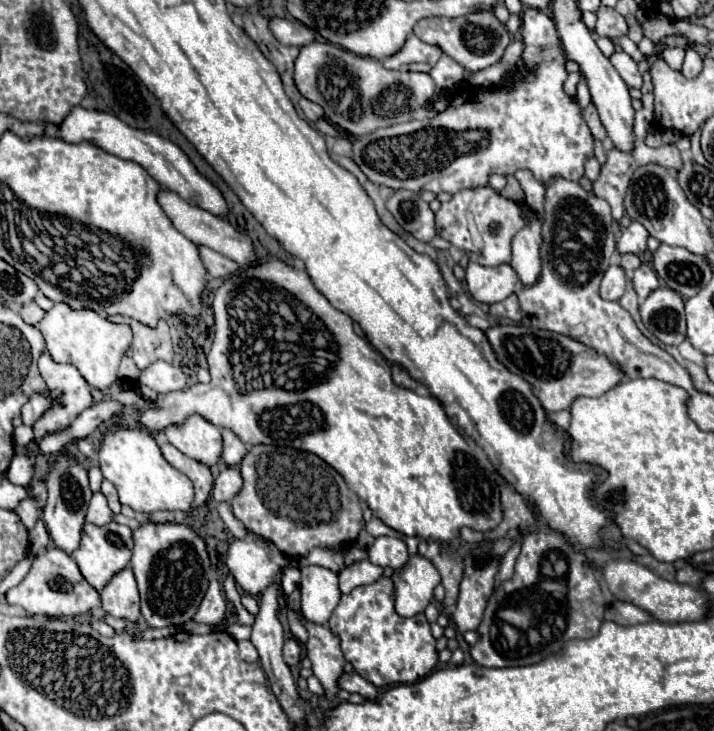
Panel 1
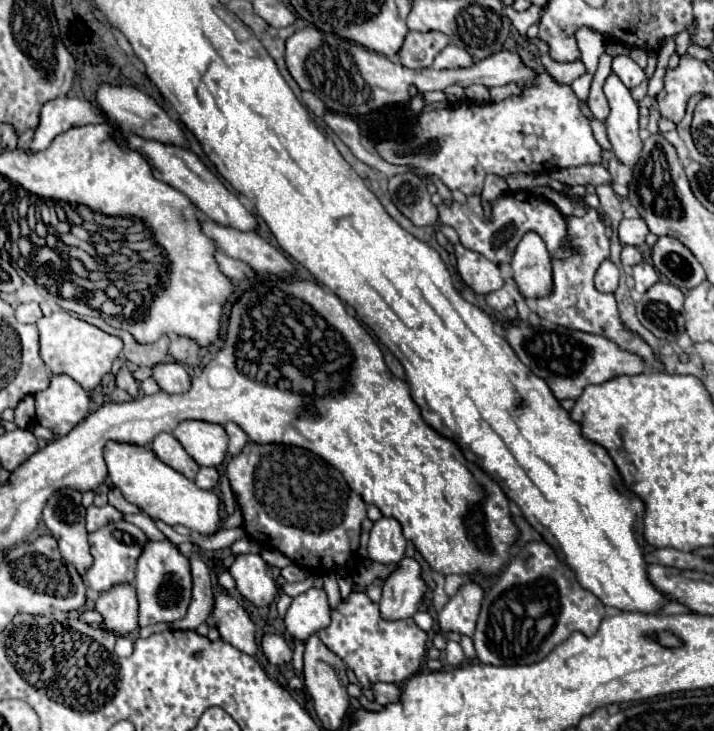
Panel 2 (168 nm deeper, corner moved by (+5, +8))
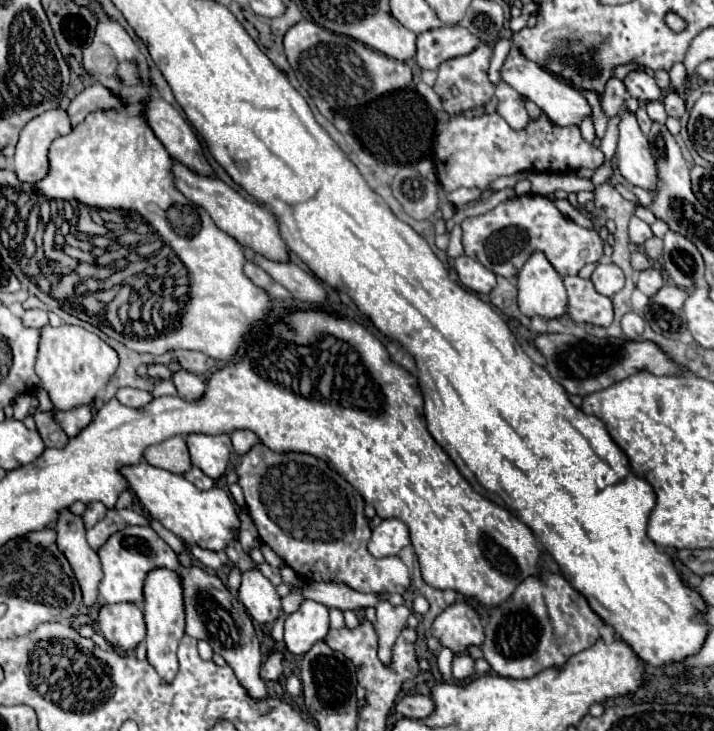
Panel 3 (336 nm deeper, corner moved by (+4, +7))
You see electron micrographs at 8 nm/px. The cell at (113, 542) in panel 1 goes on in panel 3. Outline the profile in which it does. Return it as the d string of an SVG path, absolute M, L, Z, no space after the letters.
M136 525L126 527L118 533L114 533L98 553L102 567L104 567L104 579L100 583L100 595L106 603L142 603L144 601L144 579L152 569L166 567L166 569L178 569L178 557L170 549L168 543L164 543L150 527Z

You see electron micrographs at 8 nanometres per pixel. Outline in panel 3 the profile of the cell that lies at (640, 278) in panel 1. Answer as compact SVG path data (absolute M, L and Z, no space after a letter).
M646 269L646 271L640 271L640 279L638 279L638 289L642 293L646 293L648 297L656 295L658 289L664 285L664 279L660 275L660 271L656 269Z

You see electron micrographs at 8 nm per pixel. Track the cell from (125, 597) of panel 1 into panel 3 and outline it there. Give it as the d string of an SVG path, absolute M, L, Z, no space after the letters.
M134 603L104 605L96 623L116 651L134 651L146 637L142 611Z

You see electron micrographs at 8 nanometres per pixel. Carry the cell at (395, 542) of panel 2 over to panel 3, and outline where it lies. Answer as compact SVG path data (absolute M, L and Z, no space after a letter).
M384 519L378 527L374 527L368 551L374 557L388 557L398 555L398 551L406 545L410 545L408 527L400 519Z

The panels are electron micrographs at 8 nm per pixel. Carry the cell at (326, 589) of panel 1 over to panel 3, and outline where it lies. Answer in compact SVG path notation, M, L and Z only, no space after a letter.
M306 599L284 623L284 643L294 655L304 655L316 641L322 641L330 629L328 609Z

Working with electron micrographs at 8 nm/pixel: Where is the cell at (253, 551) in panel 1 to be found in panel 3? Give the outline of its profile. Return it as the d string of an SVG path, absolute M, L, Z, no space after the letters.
M260 571L242 573L240 601L256 623L272 623L280 615L280 597L274 585Z

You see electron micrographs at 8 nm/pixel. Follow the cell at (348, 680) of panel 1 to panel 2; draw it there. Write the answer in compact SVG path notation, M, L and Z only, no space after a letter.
M375 682L371 686L373 694L375 694L375 702L385 706L389 702L397 702L399 700L399 688L395 684L385 684L385 682Z

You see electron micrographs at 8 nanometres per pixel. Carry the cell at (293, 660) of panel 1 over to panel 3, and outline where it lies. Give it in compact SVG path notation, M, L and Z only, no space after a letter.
M272 651L260 669L260 677L264 681L276 681L280 677L280 673L282 673L282 653Z

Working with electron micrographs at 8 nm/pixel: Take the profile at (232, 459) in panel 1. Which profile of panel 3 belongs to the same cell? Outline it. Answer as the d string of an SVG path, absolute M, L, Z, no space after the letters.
M234 431L234 433L230 435L230 439L232 439L234 451L236 451L238 455L248 453L248 449L252 449L252 447L258 443L256 433L252 433L252 431Z

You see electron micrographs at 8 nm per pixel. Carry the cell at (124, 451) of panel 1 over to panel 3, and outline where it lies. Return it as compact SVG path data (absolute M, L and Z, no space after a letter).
M140 461L138 465L132 467L124 467L122 475L128 479L130 489L136 493L142 507L146 507L146 511L154 519L158 519L186 545L198 545L208 551L224 551L232 541L238 539L240 517L236 511L236 503L232 505L232 499L224 489L214 485L208 491L200 491L182 475L174 475L166 469L152 467L146 461Z

